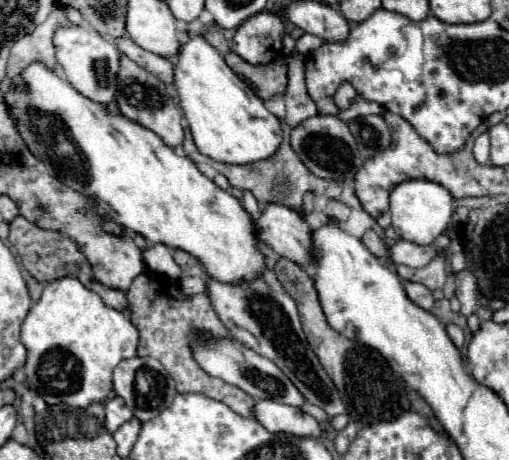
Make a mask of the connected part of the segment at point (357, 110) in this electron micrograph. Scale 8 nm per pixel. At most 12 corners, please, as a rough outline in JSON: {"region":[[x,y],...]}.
{"region":[[357,94],[349,108],[339,110],[337,118],[349,122],[357,116],[381,114],[377,102]]}

